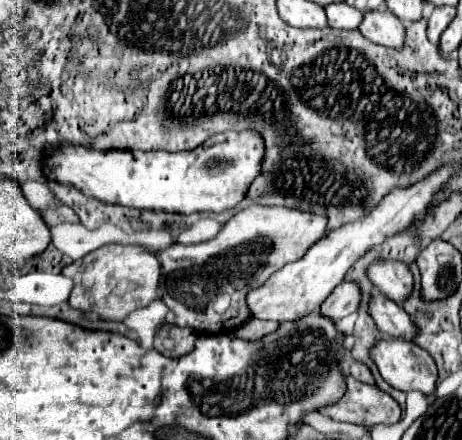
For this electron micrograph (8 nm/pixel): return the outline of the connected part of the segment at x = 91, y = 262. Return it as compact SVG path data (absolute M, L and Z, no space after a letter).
M108 244L82 260L72 262L66 270L66 276L74 280L74 290L70 294L70 306L96 312L104 320L124 320L132 310L148 306L154 298L158 298L158 280L160 280L160 262L146 246L138 244Z

